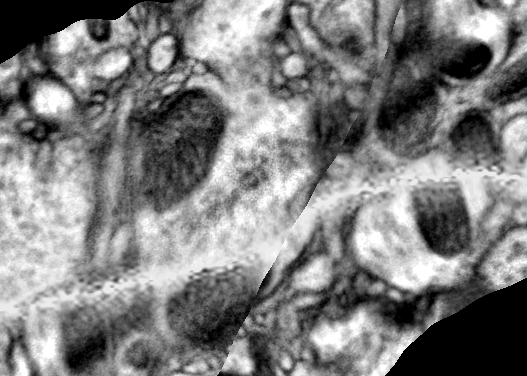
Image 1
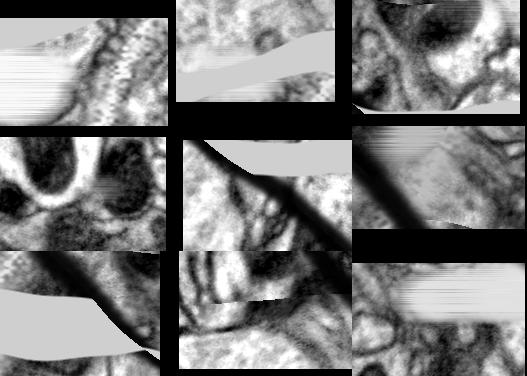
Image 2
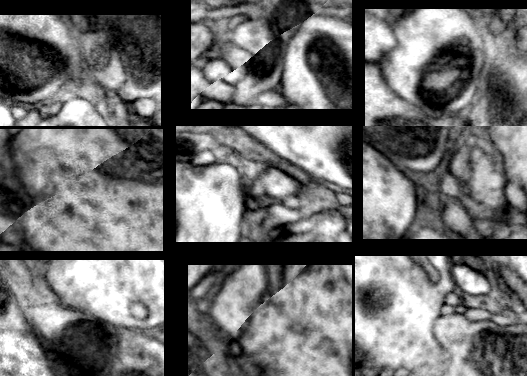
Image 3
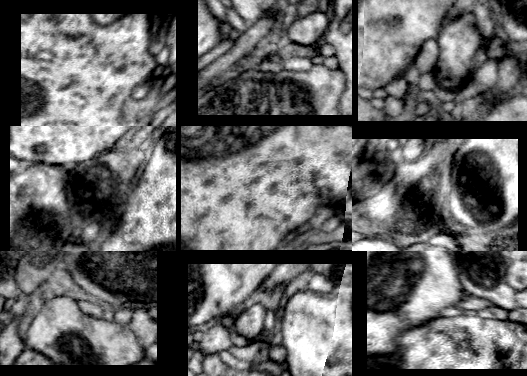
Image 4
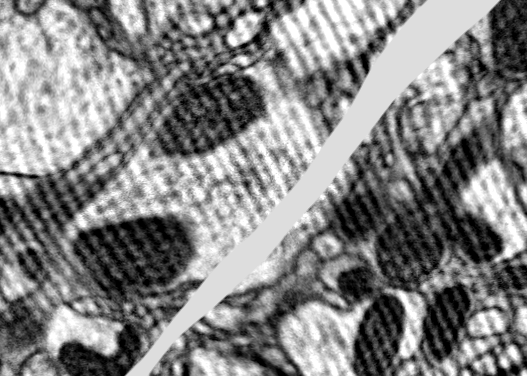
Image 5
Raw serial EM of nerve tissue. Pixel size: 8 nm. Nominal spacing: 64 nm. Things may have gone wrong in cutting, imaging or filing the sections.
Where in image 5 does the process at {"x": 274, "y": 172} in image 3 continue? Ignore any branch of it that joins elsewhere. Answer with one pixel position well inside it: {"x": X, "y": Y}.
{"x": 220, "y": 316}

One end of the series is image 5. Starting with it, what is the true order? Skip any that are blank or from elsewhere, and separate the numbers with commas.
5, 1, 2, 4, 3

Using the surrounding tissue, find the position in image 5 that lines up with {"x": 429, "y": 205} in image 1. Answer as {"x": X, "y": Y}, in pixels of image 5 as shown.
{"x": 372, "y": 333}

